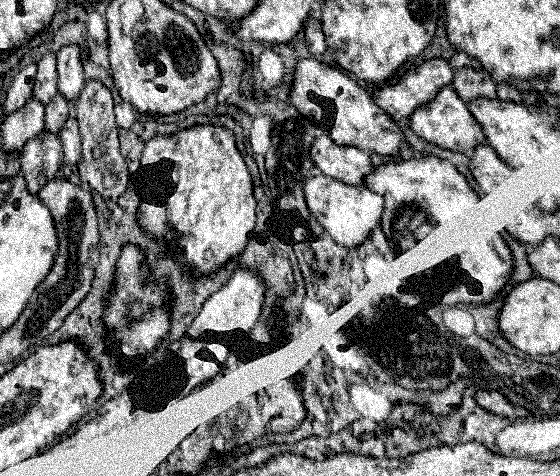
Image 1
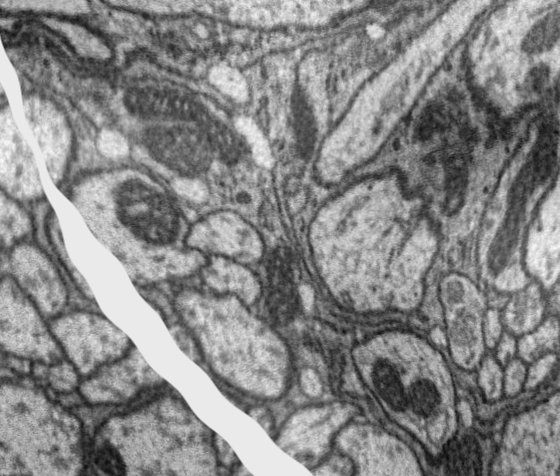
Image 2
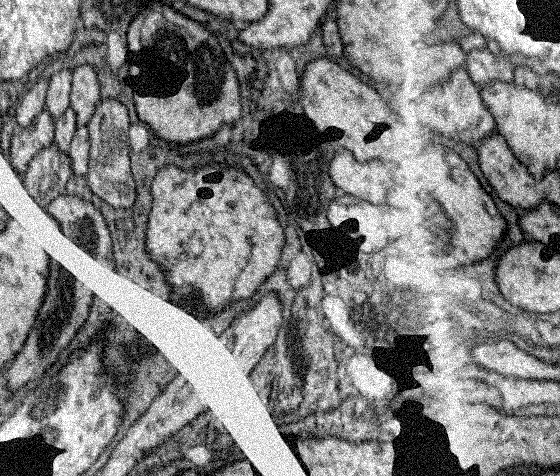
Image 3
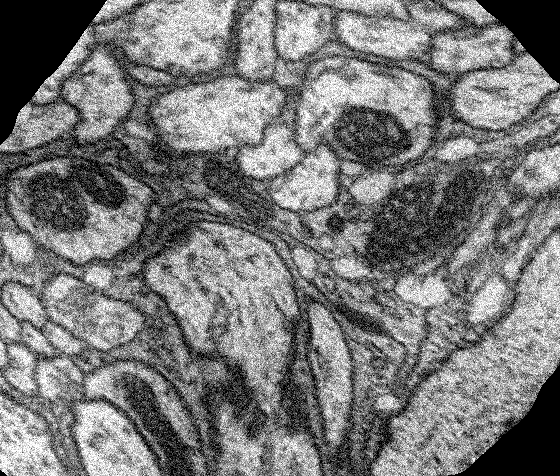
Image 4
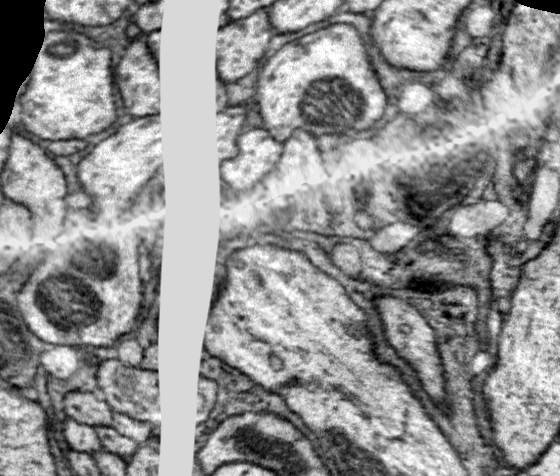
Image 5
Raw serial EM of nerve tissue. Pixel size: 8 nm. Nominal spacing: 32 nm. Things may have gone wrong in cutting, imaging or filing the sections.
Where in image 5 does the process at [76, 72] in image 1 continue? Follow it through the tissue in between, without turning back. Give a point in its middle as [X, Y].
[85, 407]

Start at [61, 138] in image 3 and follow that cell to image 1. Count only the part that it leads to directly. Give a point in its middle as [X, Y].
[56, 114]

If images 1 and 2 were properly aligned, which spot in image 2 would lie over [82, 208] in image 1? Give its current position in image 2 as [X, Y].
[488, 266]

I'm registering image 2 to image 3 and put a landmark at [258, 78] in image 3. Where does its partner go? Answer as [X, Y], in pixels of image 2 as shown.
[340, 375]

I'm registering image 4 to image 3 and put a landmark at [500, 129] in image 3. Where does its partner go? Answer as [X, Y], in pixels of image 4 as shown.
[341, 7]

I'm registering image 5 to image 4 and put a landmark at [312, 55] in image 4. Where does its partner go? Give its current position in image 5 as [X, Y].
[263, 59]

